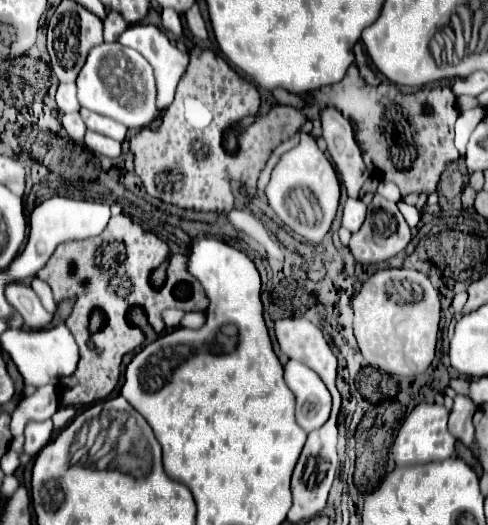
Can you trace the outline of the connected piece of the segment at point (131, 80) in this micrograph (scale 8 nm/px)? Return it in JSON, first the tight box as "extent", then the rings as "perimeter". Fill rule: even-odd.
{"extent":[76,42,158,128],"perimeter":[[[104,42],[92,48],[76,84],[78,84],[78,102],[82,108],[114,118],[128,128],[144,128],[158,118],[156,84],[154,84],[152,66],[146,62],[146,58],[140,52],[120,46],[118,42],[110,42],[110,44]],[[102,74],[112,74],[112,78],[114,74],[118,74],[120,78],[108,84],[102,78]]]}

